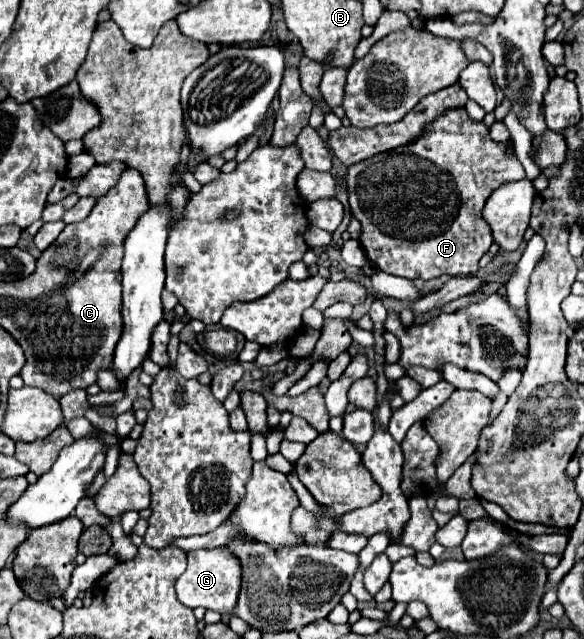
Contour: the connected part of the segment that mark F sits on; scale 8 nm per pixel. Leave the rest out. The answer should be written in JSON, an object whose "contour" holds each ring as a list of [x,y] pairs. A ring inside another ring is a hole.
{"contour":[[[448,110],[442,118],[438,118],[436,122],[432,122],[426,132],[422,134],[422,138],[418,138],[418,142],[412,142],[410,146],[400,146],[392,152],[382,152],[378,156],[372,156],[368,160],[356,162],[348,168],[346,174],[346,184],[348,184],[348,198],[350,198],[350,208],[354,218],[360,220],[362,224],[362,236],[360,236],[360,244],[366,252],[368,262],[376,264],[382,272],[392,274],[392,276],[402,276],[402,278],[410,278],[410,280],[432,280],[438,278],[442,274],[476,274],[478,272],[478,262],[480,258],[488,252],[488,248],[492,246],[492,232],[490,226],[482,220],[482,206],[484,202],[490,198],[490,194],[502,186],[502,182],[514,182],[514,180],[522,180],[524,178],[524,168],[518,162],[518,158],[514,154],[508,152],[506,144],[496,144],[490,140],[488,128],[482,122],[472,122],[466,114],[466,110]]]}

